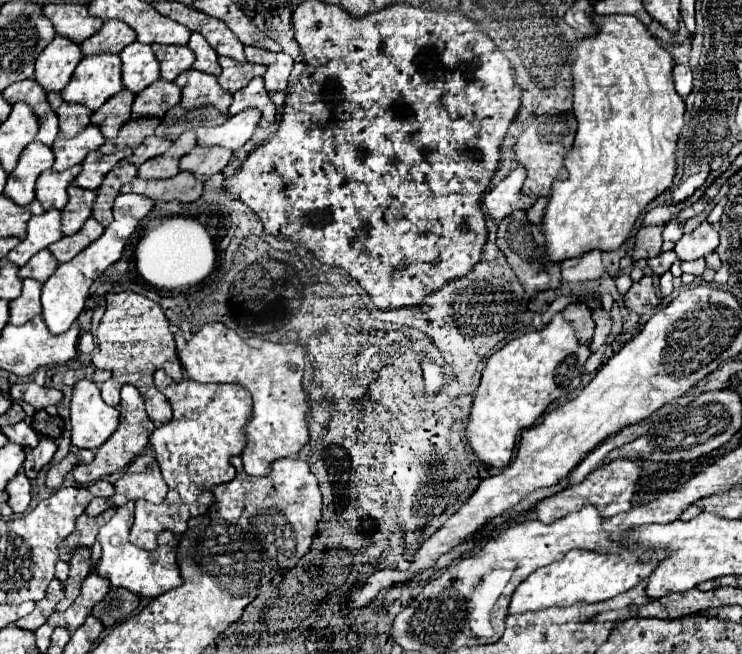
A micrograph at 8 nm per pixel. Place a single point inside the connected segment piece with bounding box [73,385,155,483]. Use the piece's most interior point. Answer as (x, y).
(132, 435)

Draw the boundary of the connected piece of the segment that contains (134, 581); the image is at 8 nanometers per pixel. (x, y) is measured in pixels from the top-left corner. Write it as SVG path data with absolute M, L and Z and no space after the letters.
M131 503L117 507L117 513L111 517L111 521L107 521L99 529L97 541L101 543L103 553L101 553L101 559L95 567L95 571L97 571L97 575L109 579L113 587L129 589L141 597L159 597L165 591L181 585L181 575L179 575L179 565L177 565L179 541L175 539L175 535L165 531L159 537L159 547L155 551L145 551L145 549L133 545L129 541L129 531L131 531L131 521L133 521L131 511L133 511Z

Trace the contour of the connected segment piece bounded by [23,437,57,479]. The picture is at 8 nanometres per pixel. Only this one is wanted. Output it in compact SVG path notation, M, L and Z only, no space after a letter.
M41 437L37 447L25 449L25 455L27 455L27 459L25 459L25 463L23 463L25 475L27 475L29 479L35 479L37 473L53 459L55 451L57 451L57 445L55 445L49 437Z

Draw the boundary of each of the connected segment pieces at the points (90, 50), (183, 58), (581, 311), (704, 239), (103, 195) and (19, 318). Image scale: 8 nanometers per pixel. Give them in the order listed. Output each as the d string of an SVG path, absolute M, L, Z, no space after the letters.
M109 19L103 23L103 29L99 29L95 35L91 35L81 43L81 49L83 49L83 55L93 55L101 51L119 53L135 39L137 39L137 33L129 25L125 25L119 19Z
M151 45L159 63L161 63L161 77L165 81L175 81L175 77L185 71L191 69L195 55L193 51L189 51L187 45Z
M571 303L563 309L565 319L569 319L577 331L577 337L581 341L589 341L595 333L595 323L591 317L591 309L585 303Z
M703 221L693 233L683 235L677 241L673 251L683 261L693 261L693 259L699 259L699 257L705 257L707 253L711 253L717 245L719 245L719 233L713 231L713 227L707 221Z
M101 185L101 187L97 189L97 199L95 199L95 203L93 203L93 217L99 219L99 223L105 225L105 227L107 227L107 225L111 223L111 219L113 219L111 207L113 207L113 201L115 201L117 195L119 195L119 189L115 189L115 187Z
M37 279L23 281L23 293L9 305L9 323L23 325L41 313L41 283Z

